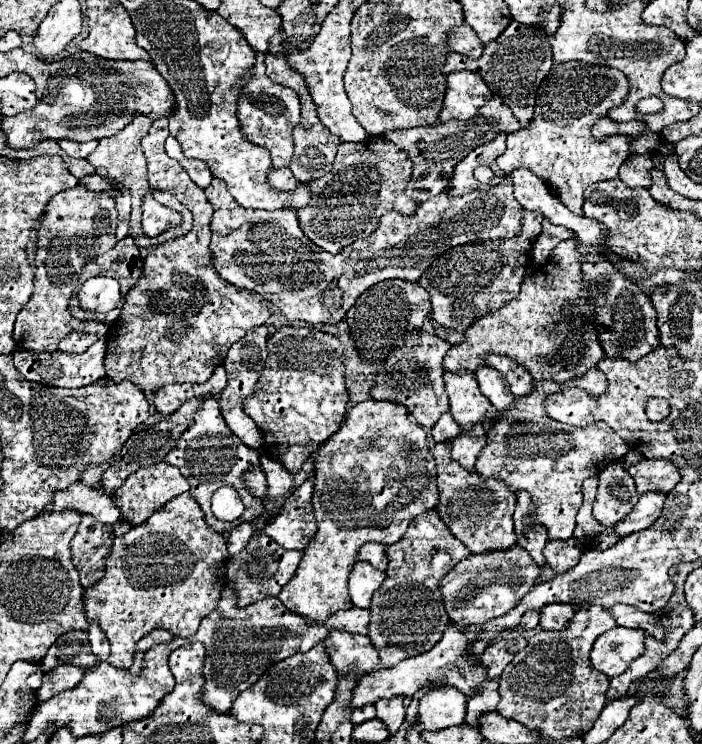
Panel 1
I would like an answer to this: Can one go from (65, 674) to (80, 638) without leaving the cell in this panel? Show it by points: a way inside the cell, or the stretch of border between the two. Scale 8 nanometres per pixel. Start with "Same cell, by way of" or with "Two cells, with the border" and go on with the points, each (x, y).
Two cells, with the border (41, 673), (47, 673), (48, 671), (54, 669), (54, 667), (59, 667), (63, 664), (75, 665), (76, 667), (81, 667), (85, 670)

